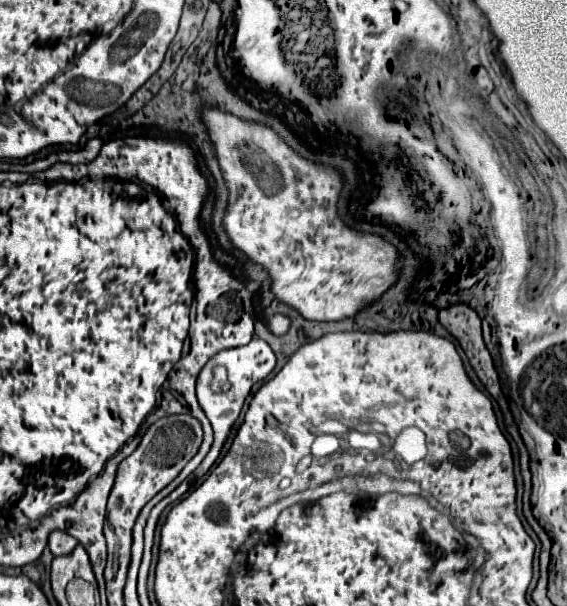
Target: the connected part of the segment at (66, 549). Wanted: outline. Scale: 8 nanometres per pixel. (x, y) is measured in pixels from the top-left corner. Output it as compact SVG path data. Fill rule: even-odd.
M55 530L55 532L51 532L51 536L49 536L49 548L51 548L51 554L53 554L53 556L65 556L65 554L69 554L75 546L77 546L77 540L75 540L73 536L69 536L67 532Z

